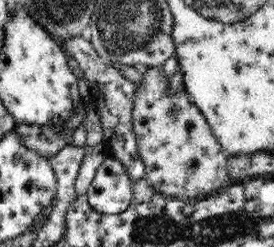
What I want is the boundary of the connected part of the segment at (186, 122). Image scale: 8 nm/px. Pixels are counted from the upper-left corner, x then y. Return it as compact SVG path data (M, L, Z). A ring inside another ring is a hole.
M156 65L144 72L144 80L134 88L130 118L133 119L137 155L144 164L145 179L156 194L179 200L202 198L228 183L227 161L230 157L214 137L206 117L192 103L186 89L183 87L170 94L168 86L170 78L162 74L162 66L158 68ZM173 106L176 114L170 115L169 109Z

